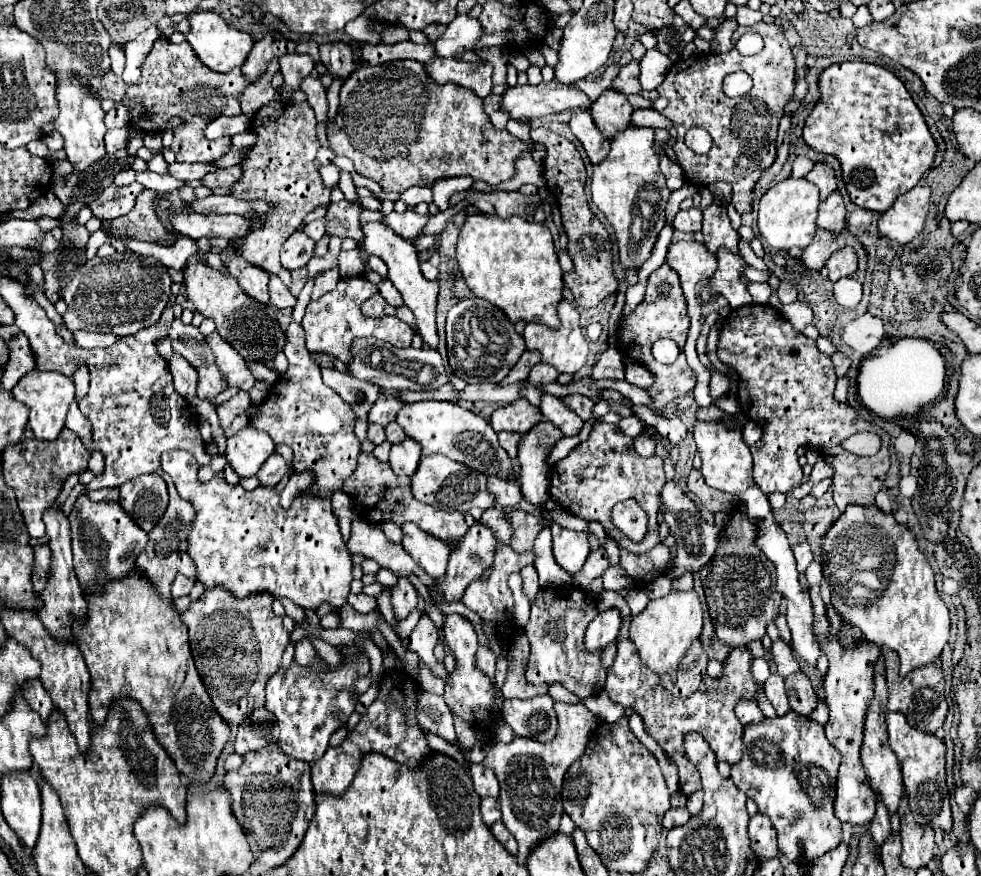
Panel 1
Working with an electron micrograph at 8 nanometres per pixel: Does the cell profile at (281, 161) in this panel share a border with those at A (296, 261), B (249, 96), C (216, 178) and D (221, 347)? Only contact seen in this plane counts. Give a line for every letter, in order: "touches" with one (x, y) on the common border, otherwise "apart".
A: touches (280, 252)
B: touches (261, 107)
C: touches (241, 177)
D: apart

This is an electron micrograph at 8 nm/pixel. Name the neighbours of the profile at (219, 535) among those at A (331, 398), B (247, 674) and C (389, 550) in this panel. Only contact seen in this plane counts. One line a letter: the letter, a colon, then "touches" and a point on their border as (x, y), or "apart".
A: touches (318, 495)
B: touches (245, 595)
C: touches (347, 549)

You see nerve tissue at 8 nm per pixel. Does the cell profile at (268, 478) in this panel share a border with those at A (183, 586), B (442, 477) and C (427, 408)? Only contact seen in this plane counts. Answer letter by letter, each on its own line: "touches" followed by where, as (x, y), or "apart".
A: apart
B: apart
C: apart

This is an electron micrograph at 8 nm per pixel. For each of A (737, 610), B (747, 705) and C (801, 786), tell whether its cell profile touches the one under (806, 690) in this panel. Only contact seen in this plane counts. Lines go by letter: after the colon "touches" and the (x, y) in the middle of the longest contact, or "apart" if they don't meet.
A: apart
B: apart
C: touches (798, 713)

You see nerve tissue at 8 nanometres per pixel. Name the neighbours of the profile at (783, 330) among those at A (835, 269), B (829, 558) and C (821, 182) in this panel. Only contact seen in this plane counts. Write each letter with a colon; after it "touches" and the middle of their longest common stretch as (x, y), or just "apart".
A: apart
B: touches (857, 504)
C: apart

